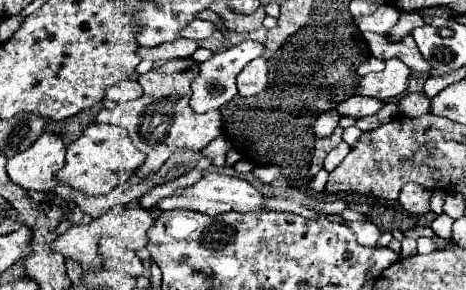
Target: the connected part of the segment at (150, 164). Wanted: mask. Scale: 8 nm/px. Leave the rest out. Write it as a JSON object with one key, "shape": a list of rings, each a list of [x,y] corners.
{"shape":[[[174,59],[160,67],[156,67],[150,73],[144,73],[138,77],[138,83],[144,87],[144,95],[136,101],[120,103],[114,109],[112,123],[124,127],[140,149],[148,155],[146,161],[132,173],[132,179],[140,181],[144,177],[156,175],[160,167],[174,155],[174,151],[180,149],[192,149],[200,151],[204,149],[212,139],[222,135],[222,121],[220,111],[208,111],[204,115],[194,115],[190,111],[188,99],[190,99],[190,83],[196,75],[198,63],[192,59]]]}

